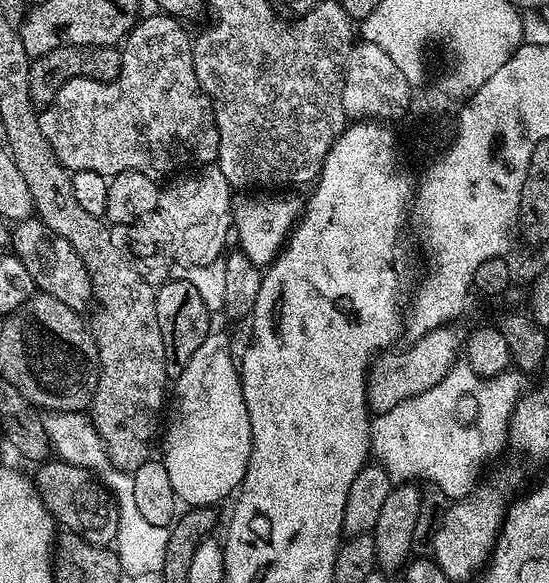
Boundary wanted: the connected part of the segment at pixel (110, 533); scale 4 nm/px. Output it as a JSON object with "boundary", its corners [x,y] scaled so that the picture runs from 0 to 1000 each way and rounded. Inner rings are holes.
{"boundary":[[[87,786],[62,815],[62,828],[77,861],[111,907],[133,913],[180,940],[209,935],[215,916],[215,868],[197,837],[149,799],[122,796],[107,786]]]}

